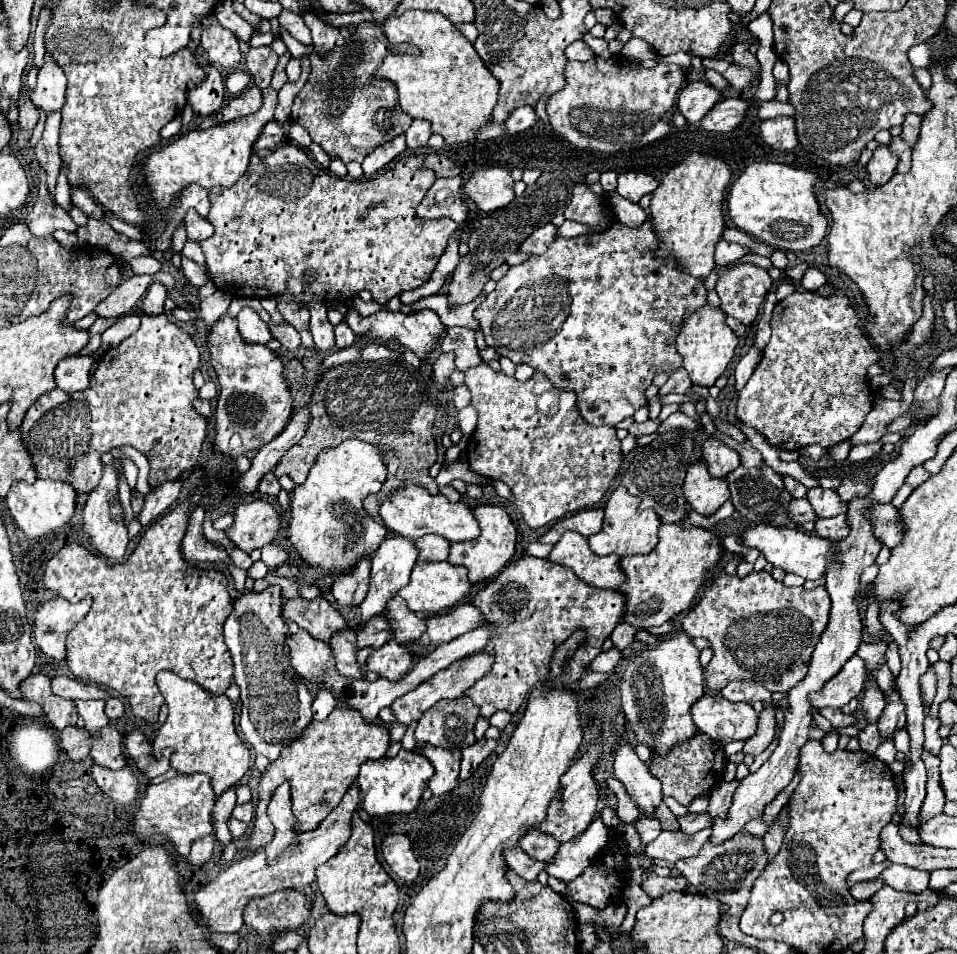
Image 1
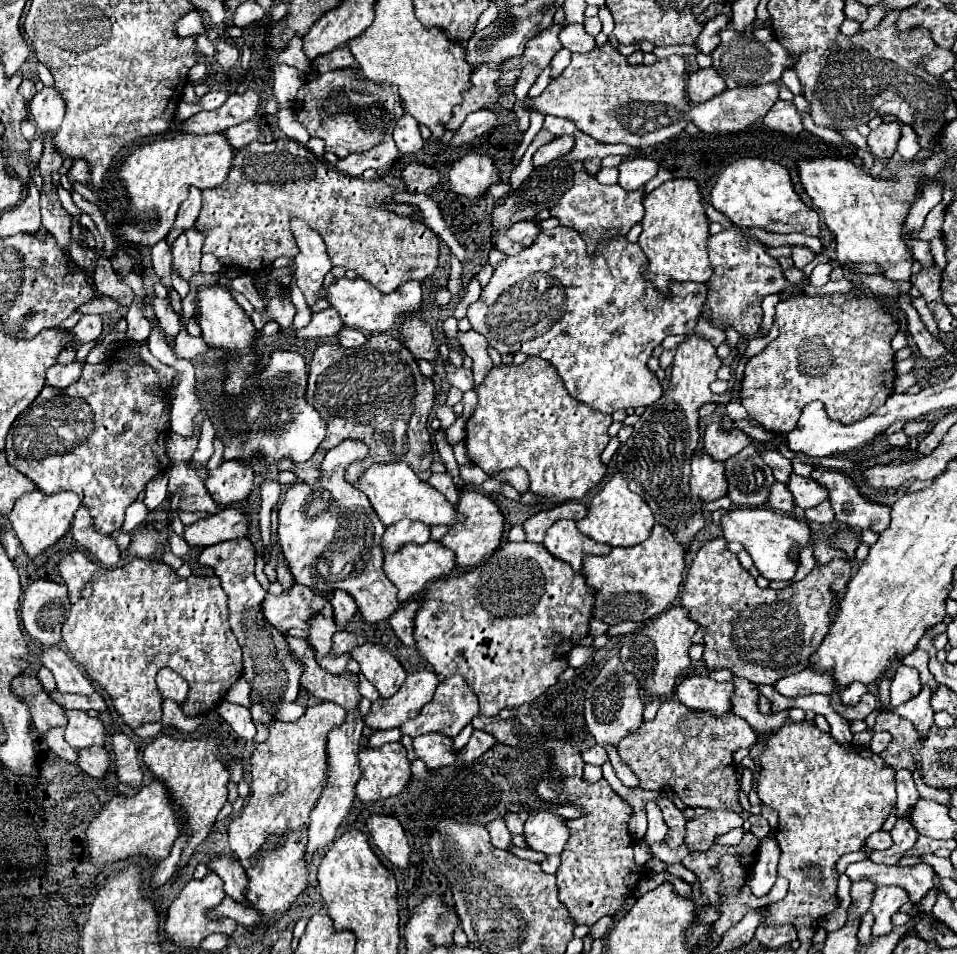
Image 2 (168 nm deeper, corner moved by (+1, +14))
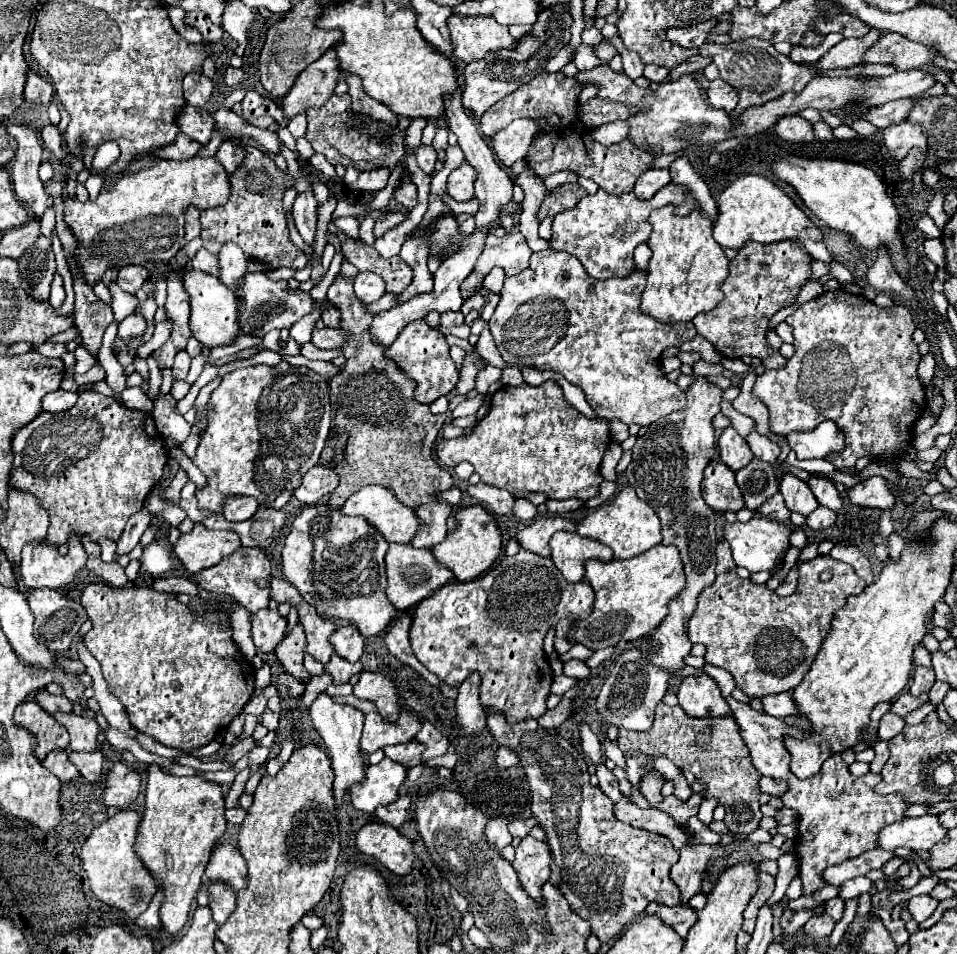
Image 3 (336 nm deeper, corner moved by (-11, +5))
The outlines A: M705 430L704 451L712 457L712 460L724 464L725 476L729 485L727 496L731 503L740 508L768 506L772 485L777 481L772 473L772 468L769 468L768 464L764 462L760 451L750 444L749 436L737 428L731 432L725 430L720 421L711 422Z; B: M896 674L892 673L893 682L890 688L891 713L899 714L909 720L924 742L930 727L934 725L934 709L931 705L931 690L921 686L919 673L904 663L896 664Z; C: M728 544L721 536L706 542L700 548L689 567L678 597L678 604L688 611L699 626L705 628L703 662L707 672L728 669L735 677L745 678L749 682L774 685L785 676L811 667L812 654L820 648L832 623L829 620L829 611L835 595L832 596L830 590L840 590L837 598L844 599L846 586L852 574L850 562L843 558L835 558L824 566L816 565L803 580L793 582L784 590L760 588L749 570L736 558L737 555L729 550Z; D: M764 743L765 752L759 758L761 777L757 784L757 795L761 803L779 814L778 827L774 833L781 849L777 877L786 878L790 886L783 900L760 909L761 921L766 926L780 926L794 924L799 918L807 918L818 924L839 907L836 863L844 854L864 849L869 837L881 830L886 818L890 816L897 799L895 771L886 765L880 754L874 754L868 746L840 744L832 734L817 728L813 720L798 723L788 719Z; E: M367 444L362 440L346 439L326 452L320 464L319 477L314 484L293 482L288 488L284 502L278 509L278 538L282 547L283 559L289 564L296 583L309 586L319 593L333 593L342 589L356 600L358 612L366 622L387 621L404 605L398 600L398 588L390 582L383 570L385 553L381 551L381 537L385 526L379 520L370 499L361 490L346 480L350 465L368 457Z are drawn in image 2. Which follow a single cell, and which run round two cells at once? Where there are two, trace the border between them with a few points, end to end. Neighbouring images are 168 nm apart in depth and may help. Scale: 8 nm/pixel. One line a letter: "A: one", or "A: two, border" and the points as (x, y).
A: two, border (750, 444), (736, 452), (722, 462)
B: two, border (922, 686), (916, 695), (895, 707), (890, 706)
C: one
D: one
E: one

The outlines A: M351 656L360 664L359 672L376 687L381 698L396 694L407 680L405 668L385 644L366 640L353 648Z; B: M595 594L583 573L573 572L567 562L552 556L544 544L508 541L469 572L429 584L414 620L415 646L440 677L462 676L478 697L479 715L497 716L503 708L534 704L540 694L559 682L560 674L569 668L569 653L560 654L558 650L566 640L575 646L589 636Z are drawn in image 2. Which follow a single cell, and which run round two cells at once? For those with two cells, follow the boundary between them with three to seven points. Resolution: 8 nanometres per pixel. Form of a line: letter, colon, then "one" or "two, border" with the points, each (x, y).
A: one
B: one

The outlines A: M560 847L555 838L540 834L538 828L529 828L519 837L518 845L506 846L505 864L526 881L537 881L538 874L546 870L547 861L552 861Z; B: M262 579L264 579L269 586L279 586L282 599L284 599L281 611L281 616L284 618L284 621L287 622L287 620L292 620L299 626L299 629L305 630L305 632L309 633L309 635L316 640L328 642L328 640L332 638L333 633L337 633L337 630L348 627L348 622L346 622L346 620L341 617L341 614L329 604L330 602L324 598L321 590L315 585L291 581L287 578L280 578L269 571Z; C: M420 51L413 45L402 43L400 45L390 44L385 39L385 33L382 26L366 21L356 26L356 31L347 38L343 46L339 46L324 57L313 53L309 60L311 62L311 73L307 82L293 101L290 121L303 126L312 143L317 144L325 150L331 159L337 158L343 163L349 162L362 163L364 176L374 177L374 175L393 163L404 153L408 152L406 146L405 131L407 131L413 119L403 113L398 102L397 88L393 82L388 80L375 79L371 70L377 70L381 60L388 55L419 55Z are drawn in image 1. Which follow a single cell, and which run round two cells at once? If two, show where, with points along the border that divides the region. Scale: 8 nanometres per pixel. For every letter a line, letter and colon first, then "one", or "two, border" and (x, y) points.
A: two, border (518, 844), (534, 859), (546, 862)
B: two, border (321, 595), (311, 599), (295, 597), (284, 601)
C: two, border (404, 135), (400, 133), (389, 141), (382, 143), (362, 162)

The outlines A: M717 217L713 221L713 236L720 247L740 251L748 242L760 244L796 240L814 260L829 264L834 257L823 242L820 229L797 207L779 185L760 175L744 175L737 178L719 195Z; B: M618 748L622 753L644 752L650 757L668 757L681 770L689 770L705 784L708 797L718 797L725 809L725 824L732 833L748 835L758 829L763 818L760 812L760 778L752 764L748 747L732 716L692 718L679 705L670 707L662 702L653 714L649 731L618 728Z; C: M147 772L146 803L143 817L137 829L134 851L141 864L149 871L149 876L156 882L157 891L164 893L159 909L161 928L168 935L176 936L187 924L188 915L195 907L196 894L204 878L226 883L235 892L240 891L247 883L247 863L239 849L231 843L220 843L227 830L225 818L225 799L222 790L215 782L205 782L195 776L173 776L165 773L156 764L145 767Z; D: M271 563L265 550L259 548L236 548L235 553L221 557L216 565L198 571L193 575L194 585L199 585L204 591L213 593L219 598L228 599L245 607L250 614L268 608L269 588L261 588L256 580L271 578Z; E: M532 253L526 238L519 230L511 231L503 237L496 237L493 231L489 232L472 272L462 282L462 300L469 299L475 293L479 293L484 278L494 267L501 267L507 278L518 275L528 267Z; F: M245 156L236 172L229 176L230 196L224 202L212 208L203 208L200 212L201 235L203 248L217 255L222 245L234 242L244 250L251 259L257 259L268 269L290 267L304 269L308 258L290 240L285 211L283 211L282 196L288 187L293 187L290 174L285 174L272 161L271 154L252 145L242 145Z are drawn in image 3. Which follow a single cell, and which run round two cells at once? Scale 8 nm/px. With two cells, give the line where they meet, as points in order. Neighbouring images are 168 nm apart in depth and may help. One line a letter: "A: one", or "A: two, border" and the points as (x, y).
A: one
B: one
C: two, border (219, 842), (211, 849), (205, 864), (204, 877)
D: one
E: one
F: one

